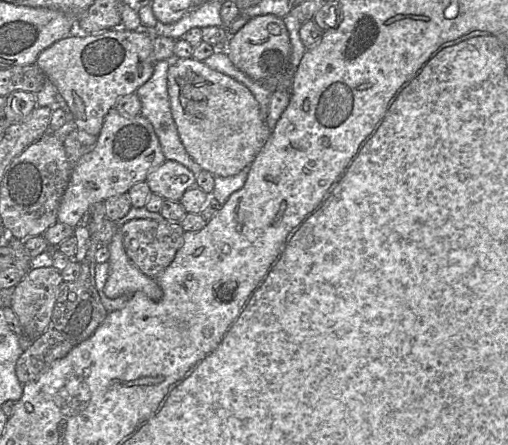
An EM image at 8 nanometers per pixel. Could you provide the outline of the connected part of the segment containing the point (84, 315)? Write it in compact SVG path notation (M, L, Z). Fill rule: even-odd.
M105 201L93 204L89 213L91 217L87 226L90 232L90 245L85 258L80 263L81 274L76 281L63 281L60 284L50 323L44 333L35 339L18 358L16 376L21 384L35 381L54 361L62 359L75 346L90 337L108 314L100 300L95 281L97 243L94 240L94 234L100 229L106 218Z

